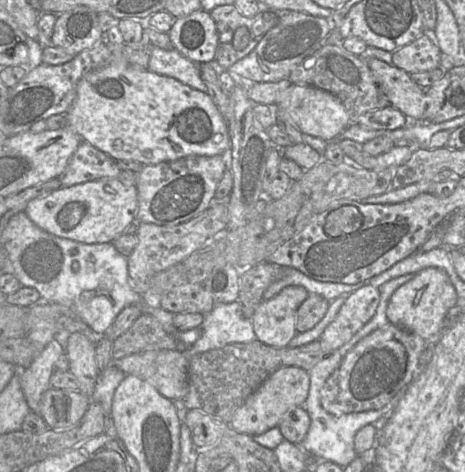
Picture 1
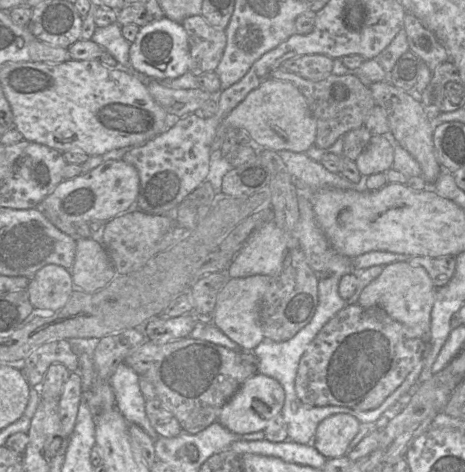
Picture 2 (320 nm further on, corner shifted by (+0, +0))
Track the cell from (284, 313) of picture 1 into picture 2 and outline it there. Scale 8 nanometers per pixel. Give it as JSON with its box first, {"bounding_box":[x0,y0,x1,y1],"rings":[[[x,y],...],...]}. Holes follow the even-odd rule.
{"bounding_box":[212,275,271,351],"rings":[[[269,275],[230,278],[217,295],[212,323],[244,350],[253,351],[265,338],[260,325],[259,309],[271,280]]]}

